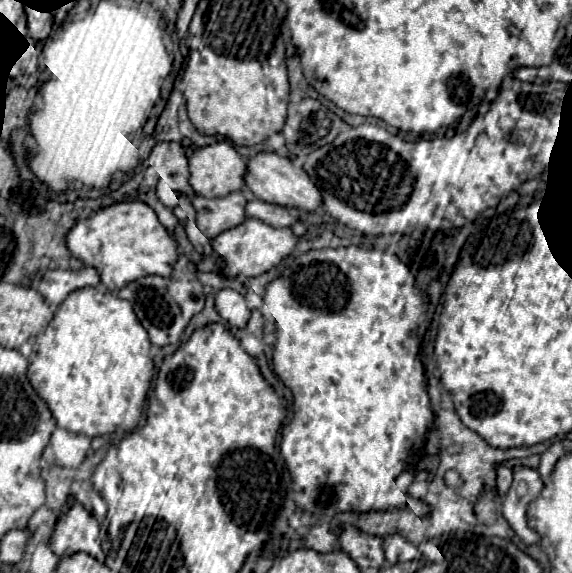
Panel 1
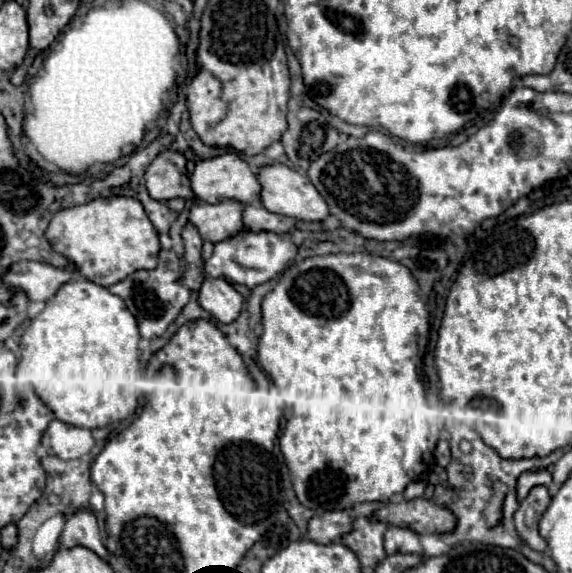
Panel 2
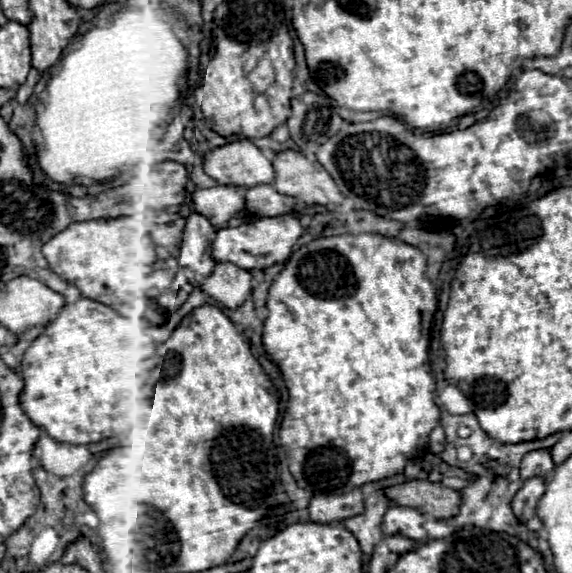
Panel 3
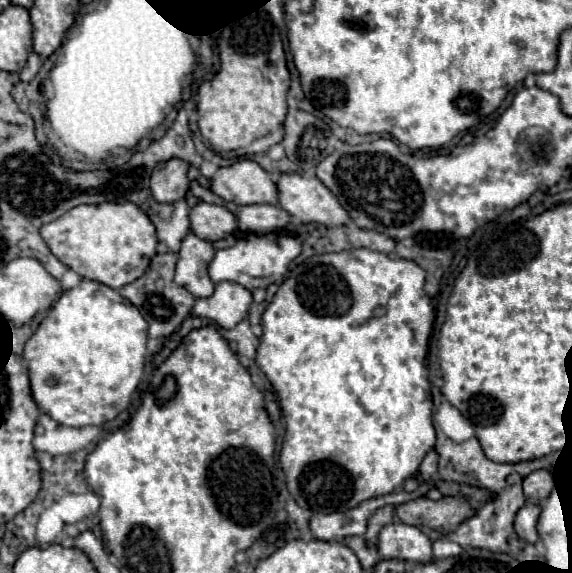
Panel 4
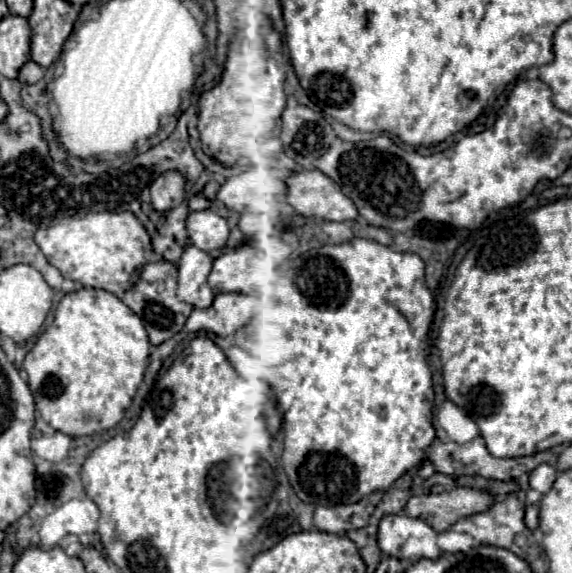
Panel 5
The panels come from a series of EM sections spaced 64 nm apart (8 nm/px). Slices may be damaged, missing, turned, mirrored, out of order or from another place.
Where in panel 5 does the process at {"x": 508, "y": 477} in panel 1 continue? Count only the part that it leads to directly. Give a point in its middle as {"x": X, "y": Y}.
{"x": 542, "y": 479}

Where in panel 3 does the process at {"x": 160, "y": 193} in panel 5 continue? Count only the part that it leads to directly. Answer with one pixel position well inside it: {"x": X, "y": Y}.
{"x": 165, "y": 185}

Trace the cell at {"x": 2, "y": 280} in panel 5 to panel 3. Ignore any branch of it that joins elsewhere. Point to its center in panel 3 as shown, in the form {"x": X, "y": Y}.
{"x": 26, "y": 303}

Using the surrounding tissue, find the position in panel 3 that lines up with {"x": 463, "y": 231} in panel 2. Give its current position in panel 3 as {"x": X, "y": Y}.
{"x": 470, "y": 213}

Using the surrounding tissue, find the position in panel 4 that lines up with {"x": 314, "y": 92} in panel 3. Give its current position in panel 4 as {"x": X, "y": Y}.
{"x": 312, "y": 110}

